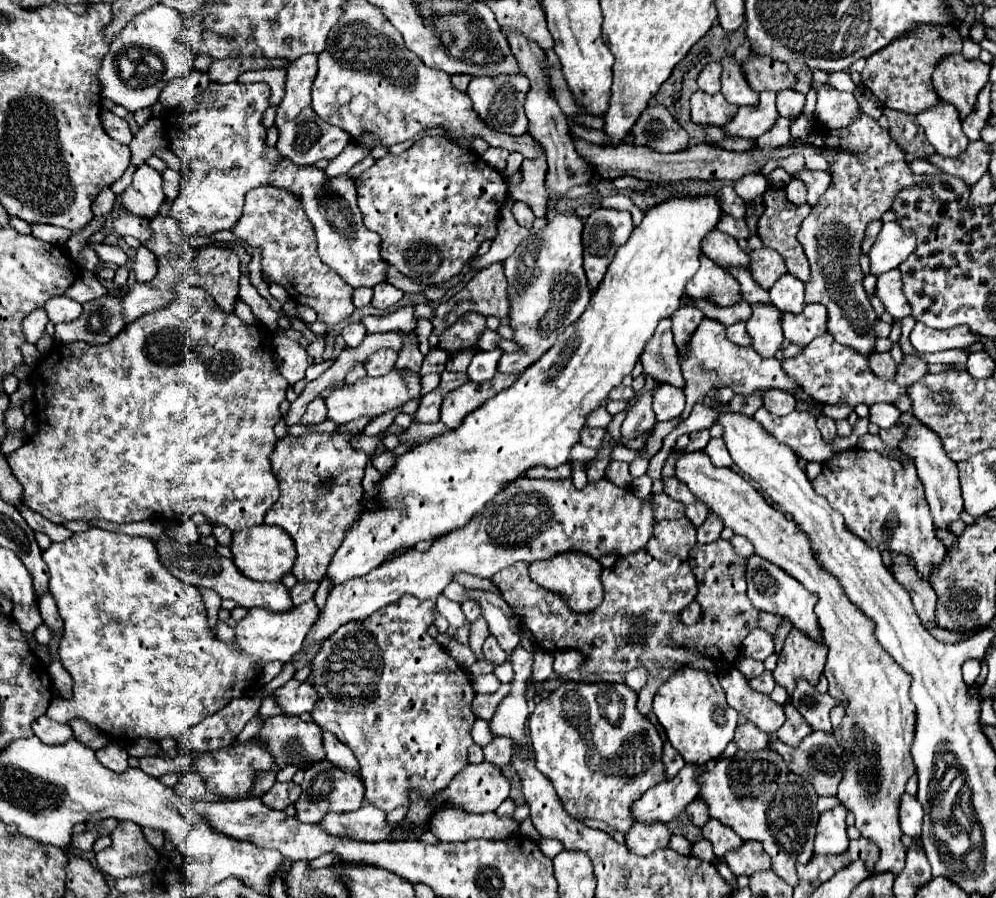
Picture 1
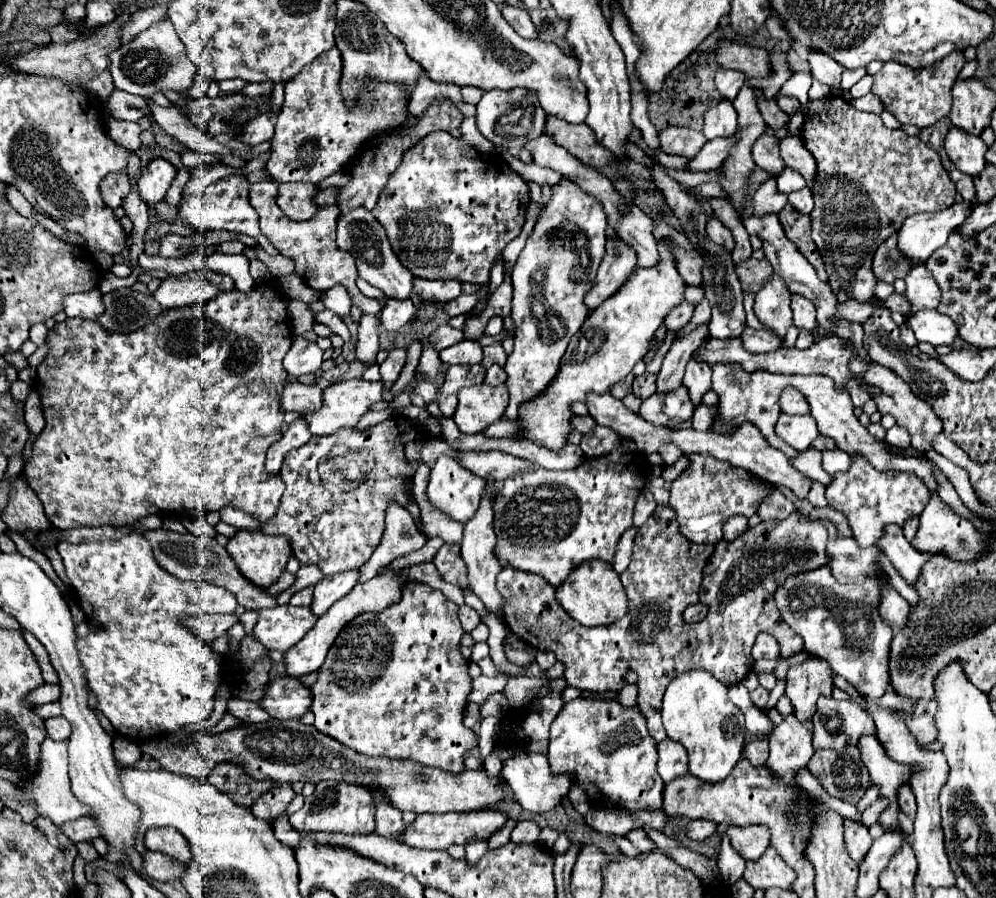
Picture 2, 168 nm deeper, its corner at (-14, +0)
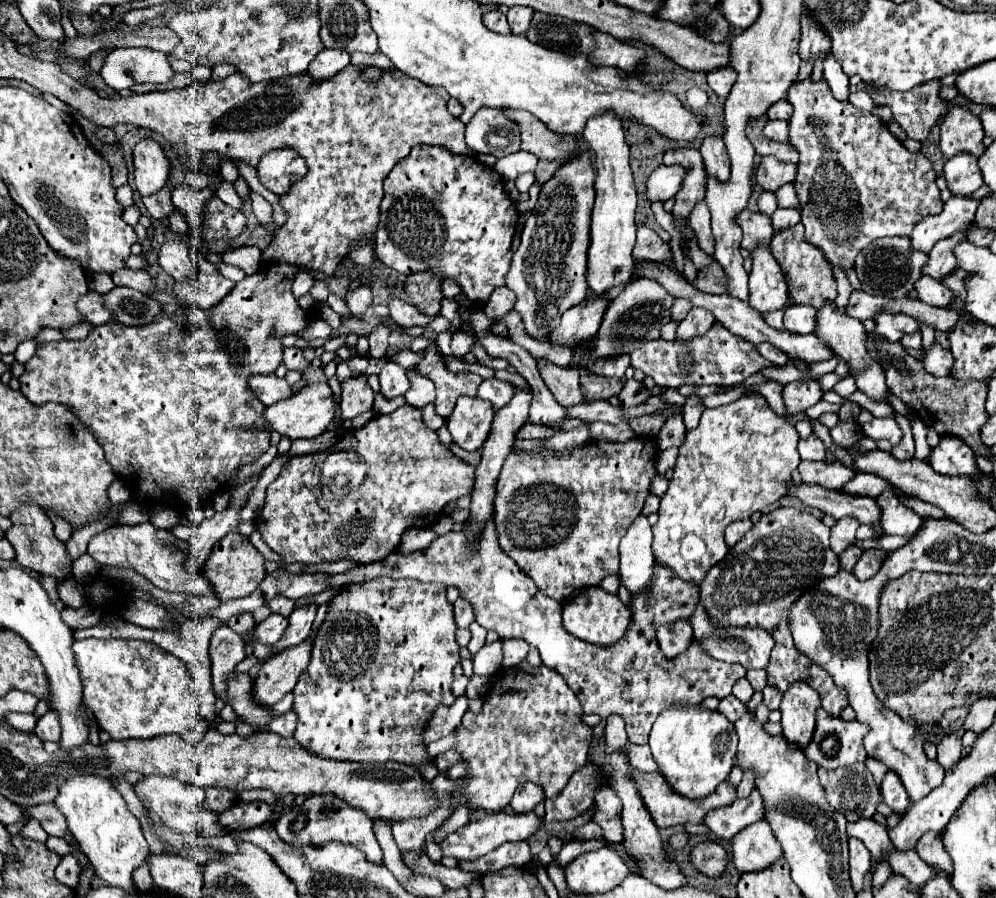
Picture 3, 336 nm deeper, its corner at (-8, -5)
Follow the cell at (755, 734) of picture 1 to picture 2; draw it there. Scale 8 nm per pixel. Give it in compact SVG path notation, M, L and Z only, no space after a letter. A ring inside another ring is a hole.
M754 738L754 740L750 740L750 742L744 746L744 756L746 756L752 764L756 764L756 766L760 766L760 764L764 764L764 762L768 760L768 752L770 752L768 740L758 740L758 738Z

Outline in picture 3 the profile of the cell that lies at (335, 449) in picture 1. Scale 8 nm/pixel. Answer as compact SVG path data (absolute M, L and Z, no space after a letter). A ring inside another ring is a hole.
M404 405L390 415L378 415L370 419L362 429L346 431L342 439L326 451L318 451L308 457L294 457L288 461L266 491L266 505L256 519L256 527L260 529L266 545L278 553L286 565L310 565L340 559L372 563L396 551L406 529L428 527L432 521L436 521L448 501L470 495L472 485L474 467L452 455L440 443L438 435L424 425L418 409Z

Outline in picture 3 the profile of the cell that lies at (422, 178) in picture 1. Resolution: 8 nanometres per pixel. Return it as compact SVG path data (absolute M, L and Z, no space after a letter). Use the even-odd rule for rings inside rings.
M416 145L410 155L388 173L380 209L382 221L376 231L374 251L386 267L404 275L426 269L440 271L440 275L456 279L462 287L462 293L476 305L484 305L496 287L506 285L504 279L510 271L510 243L518 213L504 191L502 177L492 167L482 165L474 157L448 155L448 151L442 147Z

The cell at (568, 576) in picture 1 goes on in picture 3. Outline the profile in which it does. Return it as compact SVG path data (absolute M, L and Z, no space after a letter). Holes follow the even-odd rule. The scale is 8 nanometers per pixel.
M588 587L584 591L576 591L576 595L572 595L572 599L566 599L562 603L562 617L564 617L564 629L574 635L580 641L586 643L594 643L594 645L614 645L616 641L620 641L632 621L630 611L626 609L626 605L616 597L610 595L606 591L602 591L600 587Z

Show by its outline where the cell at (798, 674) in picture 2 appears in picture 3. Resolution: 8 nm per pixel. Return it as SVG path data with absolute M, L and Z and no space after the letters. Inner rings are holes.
M794 683L782 699L782 735L788 743L804 749L814 735L816 709L820 707L818 693L806 683Z

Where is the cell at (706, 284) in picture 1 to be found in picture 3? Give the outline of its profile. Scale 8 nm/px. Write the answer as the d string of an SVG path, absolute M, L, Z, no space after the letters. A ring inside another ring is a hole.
M650 227L638 229L638 239L632 249L634 261L672 261L672 251L666 241L662 241Z

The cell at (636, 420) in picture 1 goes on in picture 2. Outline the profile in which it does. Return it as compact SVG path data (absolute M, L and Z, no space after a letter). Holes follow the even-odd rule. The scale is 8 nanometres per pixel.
M698 326L692 334L676 340L672 344L672 348L668 350L664 364L656 376L656 392L658 394L666 394L678 386L682 386L682 378L684 378L684 366L690 358L690 354L698 348L698 342L702 342L702 334L708 334L706 326Z

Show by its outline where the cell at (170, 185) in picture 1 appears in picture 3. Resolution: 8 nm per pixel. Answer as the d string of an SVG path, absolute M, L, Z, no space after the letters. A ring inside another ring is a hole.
M164 187L160 191L156 191L154 195L142 197L146 211L150 213L150 217L154 219L166 219L172 211L174 211L174 203L170 199L170 191Z

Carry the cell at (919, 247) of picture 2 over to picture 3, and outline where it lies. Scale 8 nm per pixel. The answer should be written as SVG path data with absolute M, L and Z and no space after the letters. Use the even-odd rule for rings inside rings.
M950 197L944 203L942 213L922 219L914 227L910 235L912 247L922 253L928 253L940 239L948 239L958 231L966 231L974 221L978 203L980 201L972 197Z

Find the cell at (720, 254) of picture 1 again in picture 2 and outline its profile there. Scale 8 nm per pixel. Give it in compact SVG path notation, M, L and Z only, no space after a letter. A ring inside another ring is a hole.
M712 218L712 220L708 222L706 232L708 232L708 238L710 238L714 244L726 248L728 252L734 250L736 242L734 242L734 238L732 238L732 232L730 232L718 218Z

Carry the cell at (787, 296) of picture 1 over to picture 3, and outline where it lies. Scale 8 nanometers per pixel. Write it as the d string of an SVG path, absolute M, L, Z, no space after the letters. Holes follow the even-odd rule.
M788 305L784 313L784 327L792 333L814 333L816 331L816 309L810 305Z

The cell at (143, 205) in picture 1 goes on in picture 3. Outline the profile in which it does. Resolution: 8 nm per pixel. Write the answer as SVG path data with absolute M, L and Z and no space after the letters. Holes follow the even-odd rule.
M142 139L134 147L134 177L142 197L160 191L166 183L170 161L154 139Z

